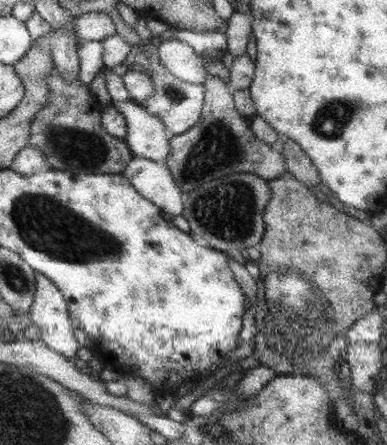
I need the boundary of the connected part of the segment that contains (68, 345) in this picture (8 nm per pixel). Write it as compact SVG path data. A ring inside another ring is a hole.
M44 274L35 275L35 294L28 316L39 327L40 339L69 360L77 358L78 343L68 304L61 290Z

